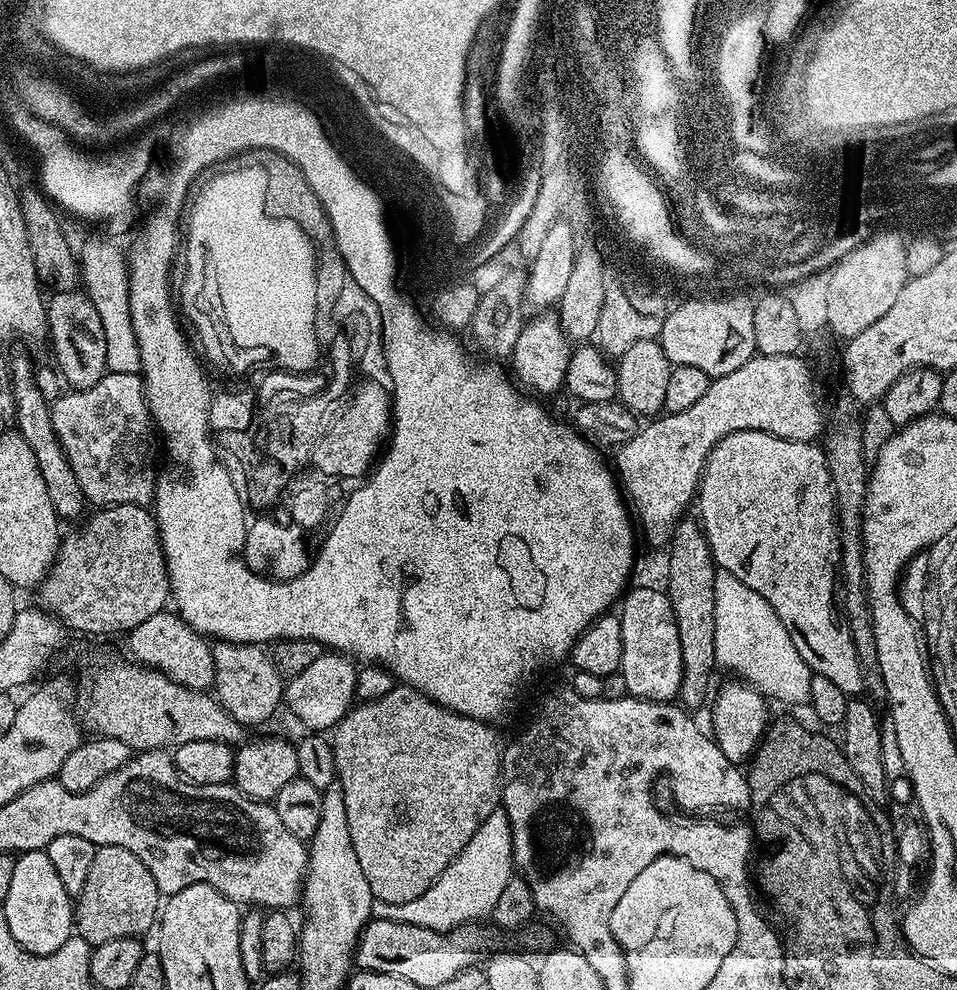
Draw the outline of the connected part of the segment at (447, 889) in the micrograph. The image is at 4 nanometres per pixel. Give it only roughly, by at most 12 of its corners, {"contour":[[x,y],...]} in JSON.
{"contour":[[496,808],[424,896],[373,903],[378,920],[435,932],[491,917],[514,875]]}

